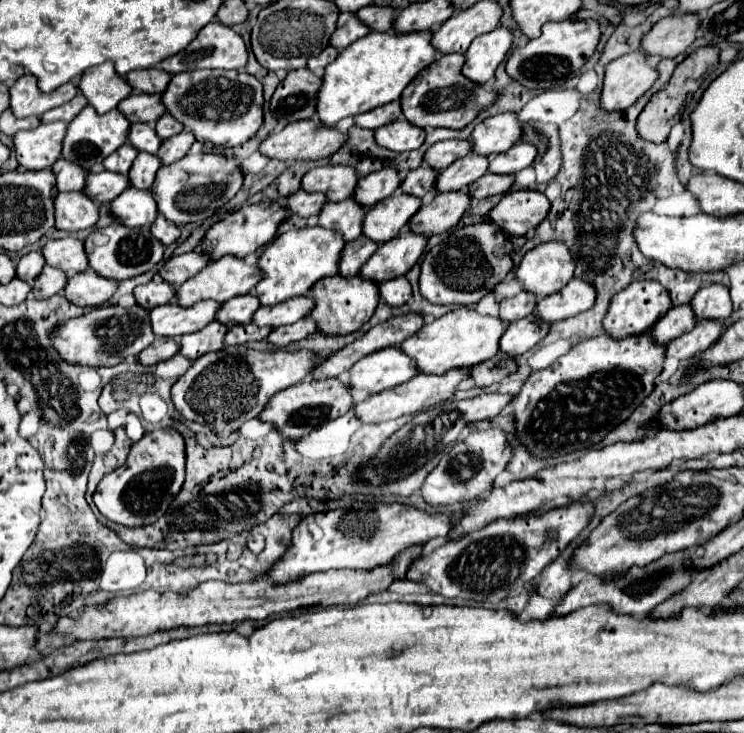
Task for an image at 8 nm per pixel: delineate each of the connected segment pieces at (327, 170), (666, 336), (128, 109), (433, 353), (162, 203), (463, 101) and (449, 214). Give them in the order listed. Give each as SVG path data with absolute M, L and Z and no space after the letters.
M325 165L311 169L303 181L303 191L321 191L329 201L343 201L353 197L357 187L357 171L349 165Z
M689 303L685 305L677 305L671 311L667 311L651 329L651 335L655 335L657 343L669 343L671 339L693 331L693 327L697 325L697 317L695 311L691 309Z
M133 93L119 103L119 111L125 113L131 123L155 123L167 109L163 107L161 93Z
M459 307L449 311L447 315L435 319L433 323L421 327L411 339L401 343L401 349L417 361L417 367L425 373L441 375L449 369L457 367L473 367L477 363L483 363L497 355L499 351L499 339L505 333L507 323L499 317L479 315L471 307Z
M201 153L201 155L185 155L175 165L161 167L151 187L151 193L157 201L159 213L163 213L175 225L187 225L187 223L203 223L205 219L209 219L217 209L227 205L241 187L243 187L243 173L237 157Z
M447 53L441 55L439 61L425 67L403 91L401 107L405 117L419 127L449 127L463 129L467 127L481 111L491 107L497 101L497 93L489 91L485 85L475 83L463 75L465 55Z
M449 191L437 193L427 205L423 205L411 219L411 231L435 235L445 233L447 229L455 227L461 217L469 211L471 195L469 191Z

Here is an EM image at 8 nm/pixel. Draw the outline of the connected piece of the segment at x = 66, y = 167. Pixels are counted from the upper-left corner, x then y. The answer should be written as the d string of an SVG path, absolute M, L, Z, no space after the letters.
M57 159L51 167L57 175L57 189L59 191L81 191L85 187L87 171L81 165L69 163L67 159Z

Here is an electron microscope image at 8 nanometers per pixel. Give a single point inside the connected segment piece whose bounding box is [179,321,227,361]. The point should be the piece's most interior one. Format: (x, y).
(210, 338)

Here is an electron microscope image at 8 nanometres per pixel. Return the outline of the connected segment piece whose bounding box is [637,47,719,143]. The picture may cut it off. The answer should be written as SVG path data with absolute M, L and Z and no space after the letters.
M699 47L685 61L681 61L677 65L671 81L667 83L667 87L661 89L659 93L655 93L653 99L643 109L643 113L639 115L639 123L637 123L639 135L643 135L643 139L651 139L653 143L665 141L669 137L671 127L681 121L681 107L683 107L687 95L693 93L695 89L699 89L701 81L717 69L717 63L719 63L719 49L717 47Z

